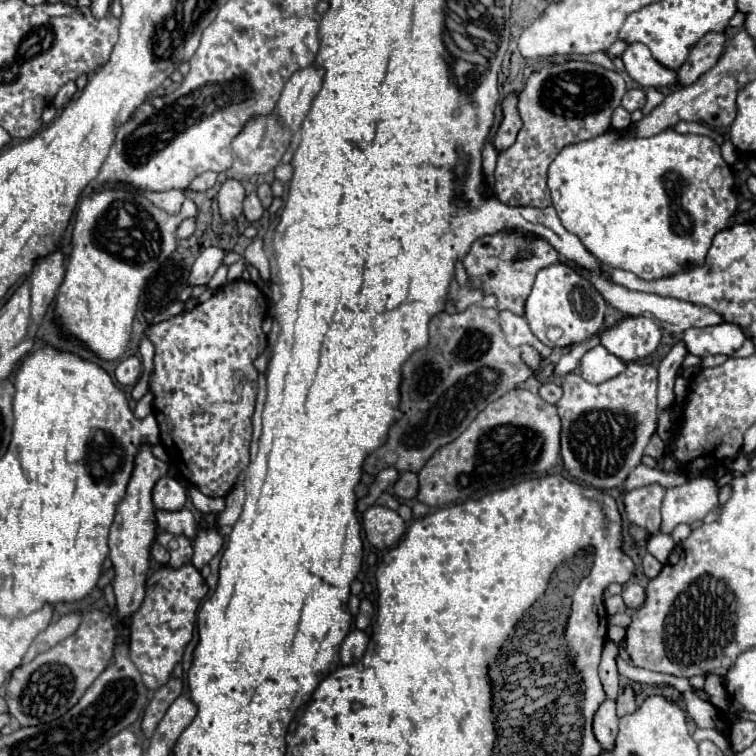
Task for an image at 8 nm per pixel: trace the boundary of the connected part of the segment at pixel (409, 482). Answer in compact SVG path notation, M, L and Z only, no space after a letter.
M400 473L398 481L392 485L392 491L396 497L400 499L406 499L406 501L412 501L418 493L418 479L416 479L416 473Z

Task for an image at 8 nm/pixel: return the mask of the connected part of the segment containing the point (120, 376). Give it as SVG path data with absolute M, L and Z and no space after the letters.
M128 357L116 367L116 379L120 385L136 385L142 373L142 363L138 357Z

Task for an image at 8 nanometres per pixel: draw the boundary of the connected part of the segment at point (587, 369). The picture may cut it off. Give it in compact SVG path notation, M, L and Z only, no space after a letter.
M602 345L586 351L586 355L580 361L580 375L588 383L604 383L620 375L624 369L626 365L620 359L616 359L612 353L608 353Z

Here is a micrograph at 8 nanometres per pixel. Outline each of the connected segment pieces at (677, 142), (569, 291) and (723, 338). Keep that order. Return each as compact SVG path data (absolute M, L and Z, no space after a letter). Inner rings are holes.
M666 129L654 137L646 137L646 139L636 139L636 137L618 137L616 131L608 131L606 135L600 135L596 139L590 139L590 141L584 141L584 143L574 143L574 145L568 145L564 147L558 157L552 161L550 169L548 169L548 189L552 193L552 205L562 221L562 225L574 233L582 245L600 261L600 263L606 263L610 267L618 267L618 269L626 269L626 271L632 271L636 277L640 279L646 279L646 281L654 281L654 279L662 279L662 277L670 277L670 275L678 275L682 271L686 271L688 265L704 265L706 263L706 255L708 255L708 249L712 247L712 239L716 233L720 233L730 215L736 211L738 207L738 191L734 189L736 187L736 175L734 171L730 169L730 165L726 165L726 161L722 159L722 153L720 153L720 147L710 139L710 137L704 137L704 135L680 135L676 133L674 129ZM716 175L716 191L712 189L710 185L710 177Z
M554 263L550 267L544 267L534 281L532 293L526 299L526 319L532 329L532 333L548 347L568 347L582 343L596 335L604 323L604 311L606 311L606 301L604 297L596 291L596 287L590 283L590 279L576 275L568 265L564 263ZM548 327L558 327L562 329L562 337L556 343L550 343L546 339L546 329Z
M722 323L704 329L688 329L684 331L684 345L690 355L706 357L706 355L730 355L742 347L746 341L744 331L738 325Z

